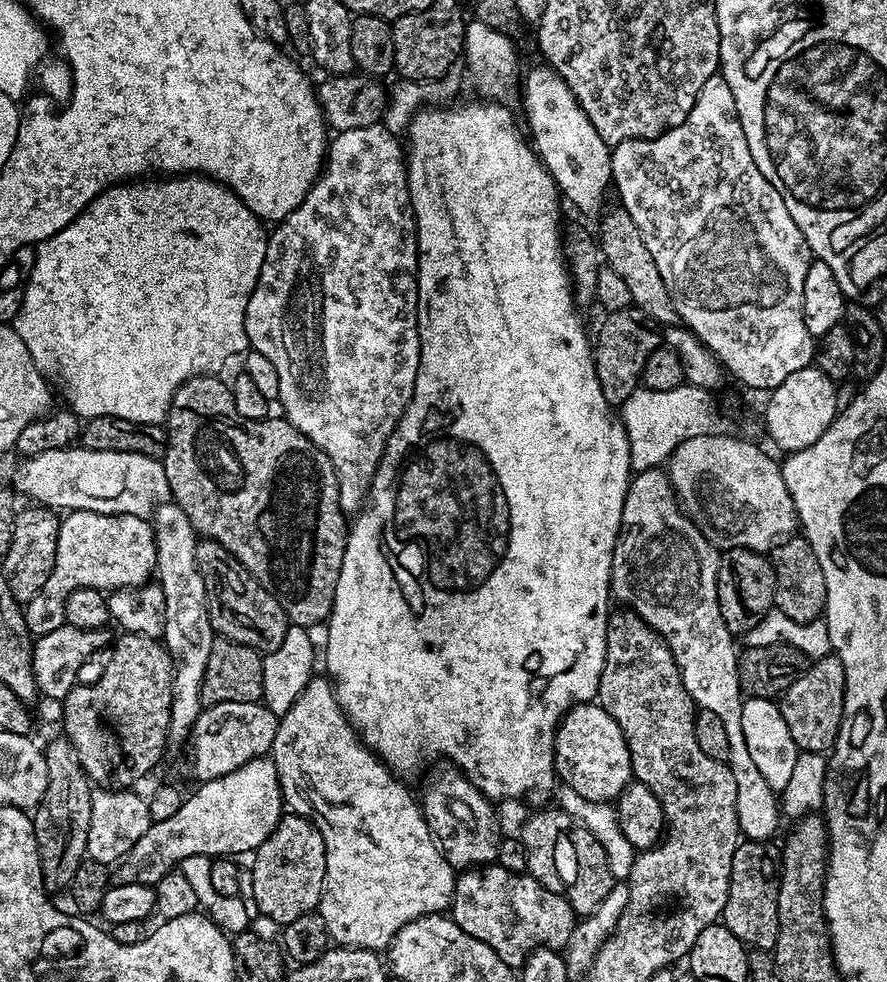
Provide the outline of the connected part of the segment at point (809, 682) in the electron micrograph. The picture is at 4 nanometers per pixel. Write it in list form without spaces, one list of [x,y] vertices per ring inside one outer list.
[[[835,654],[821,656],[813,664],[816,665],[812,669],[809,667],[801,671],[800,677],[779,697],[778,703],[797,749],[801,752],[828,754],[836,746],[840,724],[844,721],[846,670]]]

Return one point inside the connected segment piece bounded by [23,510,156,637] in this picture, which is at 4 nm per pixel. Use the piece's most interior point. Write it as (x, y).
(104, 551)

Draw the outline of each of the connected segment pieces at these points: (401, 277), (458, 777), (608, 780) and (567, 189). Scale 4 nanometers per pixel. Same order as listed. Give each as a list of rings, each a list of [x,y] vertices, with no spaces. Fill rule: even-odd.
[[[377,123],[370,126],[364,126],[362,129],[346,130],[345,132],[337,132],[331,137],[328,151],[326,153],[326,163],[320,173],[316,184],[306,194],[306,198],[298,206],[298,210],[291,212],[285,220],[279,221],[275,225],[276,229],[271,229],[268,237],[268,245],[266,246],[266,258],[262,262],[262,270],[258,274],[258,282],[254,286],[254,290],[248,299],[246,306],[246,318],[244,325],[246,326],[246,334],[248,335],[249,345],[253,349],[260,351],[274,364],[274,368],[278,374],[278,390],[280,391],[278,404],[284,407],[283,415],[287,420],[295,426],[299,432],[306,434],[306,438],[310,438],[310,442],[314,442],[314,446],[318,446],[332,460],[333,466],[336,467],[336,478],[340,481],[340,508],[345,514],[356,514],[365,507],[368,493],[372,486],[372,479],[380,465],[380,459],[384,457],[384,448],[388,445],[390,434],[396,428],[396,423],[400,421],[400,415],[407,409],[408,403],[412,400],[412,391],[416,388],[416,375],[418,374],[418,366],[420,365],[420,317],[418,309],[420,308],[420,299],[418,298],[418,290],[416,289],[416,219],[412,213],[412,203],[410,202],[410,194],[408,193],[408,166],[406,163],[406,148],[402,143],[401,137],[391,133],[390,130],[384,128],[383,123]]]
[[[459,771],[440,772],[432,784],[424,788],[422,811],[424,821],[432,829],[440,852],[456,870],[479,868],[493,863],[500,854],[500,820],[496,817],[493,801],[474,787]]]
[[[599,703],[575,705],[561,720],[556,729],[556,775],[567,788],[599,804],[619,800],[625,788],[633,783],[632,759],[622,726]]]
[[[543,67],[530,69],[528,77],[522,80],[531,147],[567,203],[569,200],[580,212],[599,213],[605,207],[604,195],[613,187],[612,148],[602,142],[602,134],[594,130],[594,122],[590,122],[586,110],[582,110],[578,98],[559,72]]]

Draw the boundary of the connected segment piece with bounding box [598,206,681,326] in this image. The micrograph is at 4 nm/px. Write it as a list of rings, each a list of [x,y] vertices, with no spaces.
[[[622,206],[615,207],[612,209],[609,207],[599,217],[601,218],[600,238],[598,237],[599,255],[626,282],[632,303],[639,311],[644,312],[657,325],[679,325],[680,316],[674,310],[674,302],[666,290],[666,282],[662,282],[662,274],[658,274],[658,266],[654,266],[654,258],[650,258],[650,250],[646,250],[646,242],[642,242],[642,234],[638,226],[634,226],[634,218],[630,218],[630,214]]]

